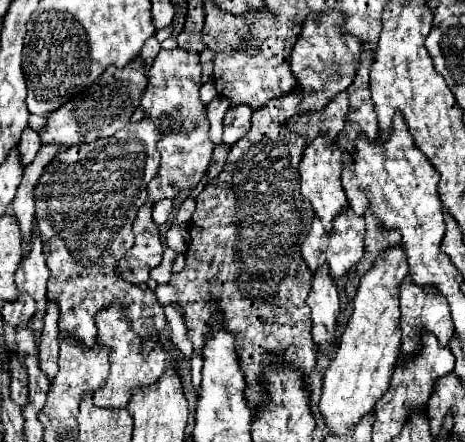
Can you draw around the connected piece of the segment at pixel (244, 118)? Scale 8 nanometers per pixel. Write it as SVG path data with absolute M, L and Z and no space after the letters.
M245 104L231 106L223 118L223 132L226 136L226 144L233 146L239 138L243 138L251 128L251 114L253 110Z

